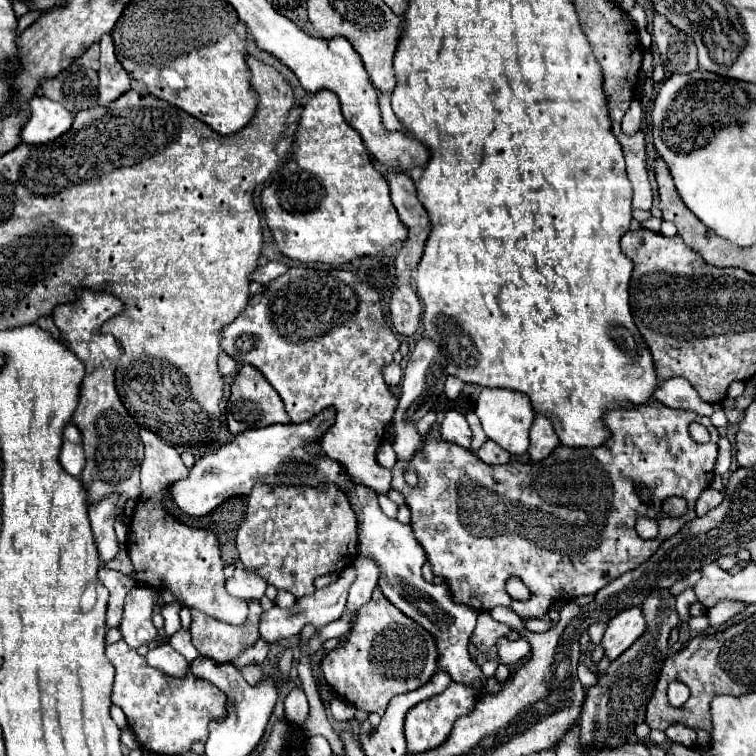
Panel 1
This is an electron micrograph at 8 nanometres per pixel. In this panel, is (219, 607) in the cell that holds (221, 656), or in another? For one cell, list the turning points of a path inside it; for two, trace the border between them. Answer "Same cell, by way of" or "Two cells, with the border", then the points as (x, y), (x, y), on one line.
Two cells, with the border (189, 609), (199, 610), (226, 624), (242, 625), (249, 614), (247, 601)

